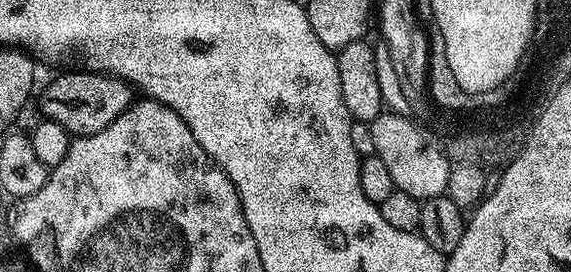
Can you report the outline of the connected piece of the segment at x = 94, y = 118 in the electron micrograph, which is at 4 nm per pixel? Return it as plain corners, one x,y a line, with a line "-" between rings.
81,72
82,74
58,74
37,95
38,106
42,109
43,119
60,124
71,136
95,134
116,116
123,114
132,101
132,87
121,78
112,78
108,74

